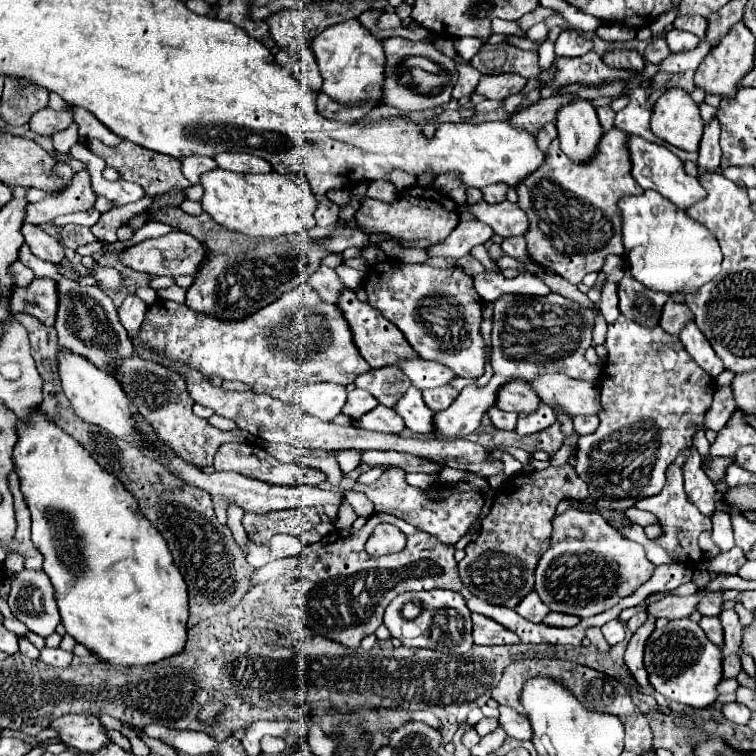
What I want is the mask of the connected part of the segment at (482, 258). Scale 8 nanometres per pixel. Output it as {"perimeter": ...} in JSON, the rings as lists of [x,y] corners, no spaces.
{"perimeter":[[[476,245],[470,253],[472,253],[472,257],[476,257],[476,259],[486,267],[486,271],[500,271],[500,269],[496,267],[496,263],[488,257],[488,251],[486,251],[484,245]]]}

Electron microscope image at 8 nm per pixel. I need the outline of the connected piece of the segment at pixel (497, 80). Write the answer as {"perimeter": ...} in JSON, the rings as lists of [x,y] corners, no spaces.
{"perimeter":[[[502,73],[502,75],[494,75],[494,77],[482,77],[480,85],[478,85],[478,93],[486,95],[488,99],[496,99],[502,101],[508,95],[516,95],[526,87],[526,79],[514,73]]]}

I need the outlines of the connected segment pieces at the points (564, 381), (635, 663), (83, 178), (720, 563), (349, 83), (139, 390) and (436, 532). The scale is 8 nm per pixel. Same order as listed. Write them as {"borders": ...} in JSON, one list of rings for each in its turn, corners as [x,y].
{"borders":[[[[546,373],[530,385],[544,403],[562,405],[572,417],[598,415],[602,411],[600,381],[578,381],[562,373]]],[[[648,613],[648,619],[646,623],[634,631],[628,647],[626,647],[626,655],[624,655],[624,661],[630,669],[630,673],[634,673],[634,679],[638,681],[638,685],[648,685],[648,673],[644,669],[644,663],[642,663],[642,655],[644,655],[644,645],[646,645],[646,639],[650,637],[650,633],[654,631],[654,623],[656,623],[656,617]]],[[[80,171],[70,179],[68,187],[62,193],[26,205],[26,221],[34,225],[48,223],[58,215],[88,211],[94,207],[94,203],[96,203],[96,193],[90,187],[90,175],[88,171]]],[[[734,546],[730,551],[720,553],[716,559],[710,561],[710,571],[712,573],[736,573],[746,561],[743,550]]],[[[350,19],[322,31],[314,43],[312,51],[324,79],[322,93],[342,105],[362,105],[364,101],[384,101],[384,79],[386,79],[386,57],[382,43],[358,21]]],[[[134,351],[134,355],[124,359],[116,367],[116,371],[118,371],[118,373],[114,373],[116,381],[122,385],[124,393],[136,405],[136,409],[144,417],[144,421],[154,429],[154,433],[162,441],[166,441],[166,445],[170,445],[170,449],[174,449],[174,453],[178,457],[192,463],[194,467],[198,467],[198,469],[210,467],[212,459],[222,443],[248,443],[250,441],[250,433],[246,433],[242,429],[220,431],[220,429],[212,427],[206,419],[196,417],[192,413],[194,401],[186,393],[186,383],[182,381],[182,377],[178,377],[174,371],[166,369],[164,365],[146,361],[142,357],[138,357],[138,353]]],[[[390,467],[382,473],[380,479],[376,479],[370,485],[354,485],[354,491],[362,491],[372,503],[378,513],[390,513],[398,519],[404,519],[406,523],[414,525],[420,531],[426,531],[434,535],[440,543],[444,545],[456,545],[460,537],[464,537],[470,529],[470,525],[476,521],[480,515],[480,509],[484,505],[484,495],[482,493],[454,493],[450,501],[430,501],[418,487],[410,487],[404,481],[406,473],[398,467]]]]}

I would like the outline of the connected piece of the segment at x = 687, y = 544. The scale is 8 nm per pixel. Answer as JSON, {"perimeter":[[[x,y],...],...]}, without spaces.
{"perimeter":[[[690,449],[680,453],[668,467],[666,471],[666,485],[664,489],[654,495],[654,497],[646,497],[644,501],[638,501],[636,507],[638,509],[644,509],[644,511],[650,511],[654,513],[658,519],[660,519],[660,525],[662,525],[662,537],[656,539],[656,543],[660,543],[664,549],[672,551],[676,561],[678,563],[684,563],[684,565],[690,565],[692,569],[702,561],[702,551],[698,546],[698,537],[705,530],[711,530],[711,519],[706,517],[697,507],[694,507],[692,503],[688,503],[686,495],[680,497],[680,493],[684,493],[684,477],[682,477],[682,467],[684,467],[684,461],[690,457]]]}

